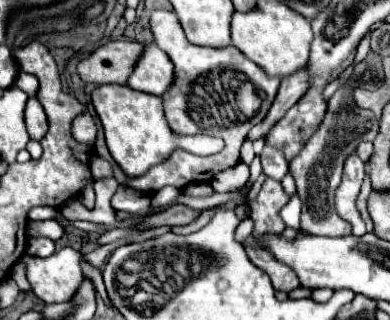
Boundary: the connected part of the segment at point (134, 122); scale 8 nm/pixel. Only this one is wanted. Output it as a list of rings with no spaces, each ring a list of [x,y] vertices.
[[[114,84],[98,86],[92,92],[92,104],[104,126],[108,150],[128,178],[146,174],[148,168],[168,160],[170,154],[178,148],[192,152],[192,154],[200,154],[200,156],[210,156],[224,148],[220,138],[212,138],[204,134],[196,134],[196,136],[176,134],[166,122],[162,98],[132,90],[130,86],[114,86]]]

